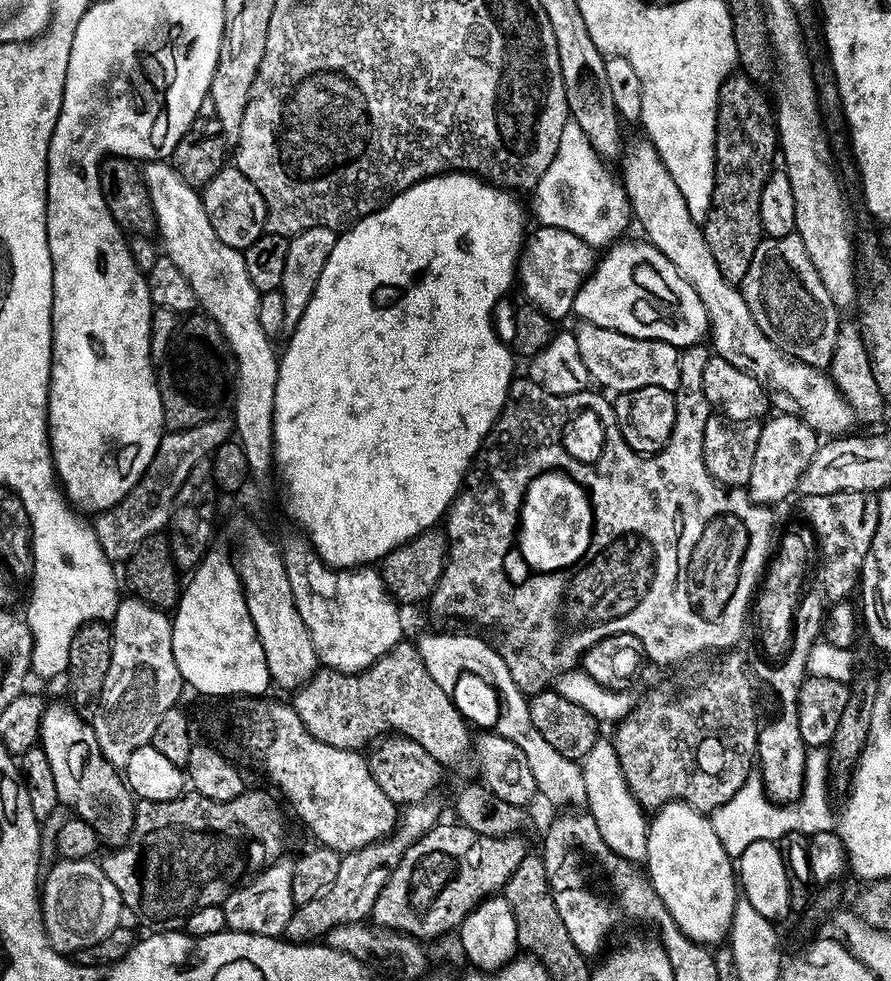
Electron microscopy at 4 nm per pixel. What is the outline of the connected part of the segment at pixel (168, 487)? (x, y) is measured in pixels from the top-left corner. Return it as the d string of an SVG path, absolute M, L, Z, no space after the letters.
M213 418L193 428L165 431L160 445L142 478L128 492L126 498L112 509L97 513L93 528L99 545L113 562L126 562L142 540L152 534L161 533L172 517L174 498L186 482L186 474L194 470L199 460L211 457L222 442L233 439L234 425L231 419Z

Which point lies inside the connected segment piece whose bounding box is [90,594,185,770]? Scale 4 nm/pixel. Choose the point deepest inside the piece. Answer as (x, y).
(143, 682)

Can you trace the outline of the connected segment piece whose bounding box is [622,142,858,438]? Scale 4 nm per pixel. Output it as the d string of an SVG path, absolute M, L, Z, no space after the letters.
M650 142L636 144L623 153L624 180L622 187L632 207L635 223L644 227L647 243L654 245L659 252L666 254L674 262L674 270L682 274L685 284L694 286L695 293L706 306L711 347L715 355L721 356L731 366L752 375L765 390L768 403L777 413L794 415L801 419L824 438L843 437L853 431L852 423L857 423L846 398L836 388L827 371L811 368L808 364L785 354L772 339L754 322L750 306L746 306L743 291L737 285L728 284L710 254L710 246L704 237L704 229L690 218L686 198L678 190L670 170L660 160L656 148Z

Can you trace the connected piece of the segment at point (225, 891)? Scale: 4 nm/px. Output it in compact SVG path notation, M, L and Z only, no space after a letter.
M188 790L185 791L184 795L177 798L177 800L167 800L166 802L137 799L134 826L132 827L130 838L121 848L109 851L107 854L109 856L106 857L105 860L102 860L102 867L106 878L110 878L110 882L114 882L114 890L118 890L121 905L123 905L127 911L129 908L134 915L141 916L146 923L153 924L151 926L153 929L180 930L183 929L184 921L188 919L188 915L191 914L195 908L210 906L211 904L223 905L224 899L229 896L230 893L236 891L238 885L249 873L255 874L267 868L269 864L275 864L277 860L285 855L284 824L280 821L279 810L260 792L246 790L241 796L234 798L230 802L218 802L217 800L199 796L196 792Z

